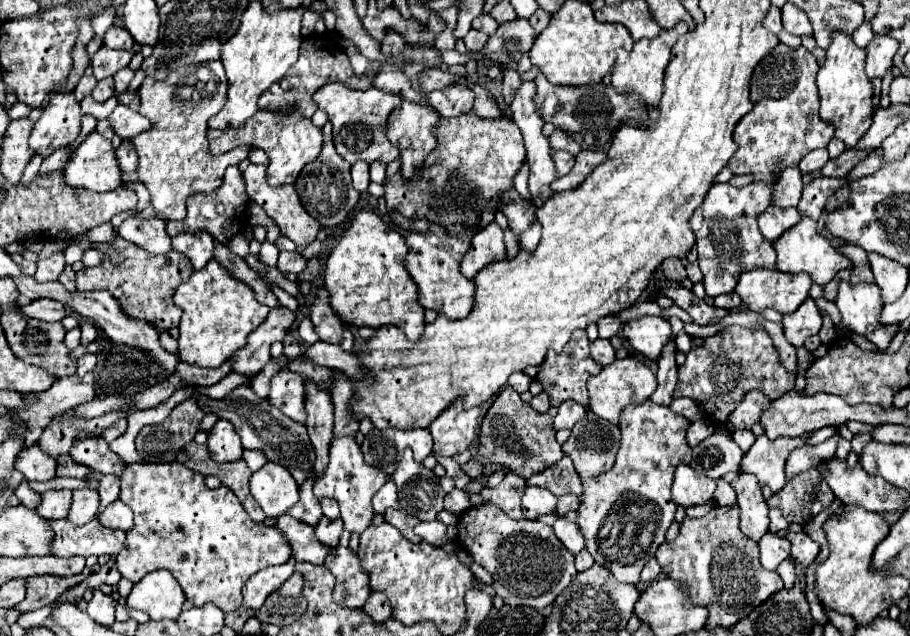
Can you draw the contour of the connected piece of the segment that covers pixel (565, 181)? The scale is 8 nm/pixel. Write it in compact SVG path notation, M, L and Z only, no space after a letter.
M583 150L579 152L579 156L575 158L575 166L571 168L571 172L563 178L557 178L555 184L551 184L553 192L565 192L565 190L571 190L571 188L577 188L603 160L605 160L605 154L603 152L593 152L593 150Z

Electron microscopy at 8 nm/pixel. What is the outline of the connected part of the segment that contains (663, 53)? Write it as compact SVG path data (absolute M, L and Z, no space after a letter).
M679 22L679 24L675 24L675 28L661 30L657 38L651 38L651 40L643 38L639 42L635 42L631 52L619 50L617 60L615 60L615 72L611 76L611 84L619 92L633 90L633 92L641 94L641 98L647 106L657 106L661 100L661 94L663 94L663 78L665 78L665 70L667 70L667 64L671 58L671 48L677 42L677 38L681 34L685 34L687 30L689 30L689 26L685 22Z

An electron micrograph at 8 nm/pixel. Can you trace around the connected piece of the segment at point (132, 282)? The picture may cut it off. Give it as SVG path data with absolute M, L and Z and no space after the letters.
M115 238L111 240L111 246L125 256L121 264L113 264L109 256L105 256L103 264L97 268L85 268L77 272L77 290L79 292L91 292L91 290L107 290L119 304L119 308L137 320L145 320L151 326L161 330L171 330L179 326L181 312L173 304L173 294L181 282L185 282L193 274L193 266L187 260L187 256L179 252L169 252L163 256L151 256L149 252L143 252L143 248L123 240Z

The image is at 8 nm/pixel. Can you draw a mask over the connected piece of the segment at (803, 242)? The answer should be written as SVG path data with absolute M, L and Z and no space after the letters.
M801 218L799 224L795 224L795 228L787 230L783 236L779 236L773 242L773 248L777 250L777 262L775 262L775 270L779 272L789 272L789 274L799 274L805 272L811 276L811 280L819 286L825 286L827 282L831 282L835 278L835 274L839 270L851 268L851 260L847 260L845 256L837 254L835 248L829 244L829 240L823 234L817 234L815 230L815 222Z

